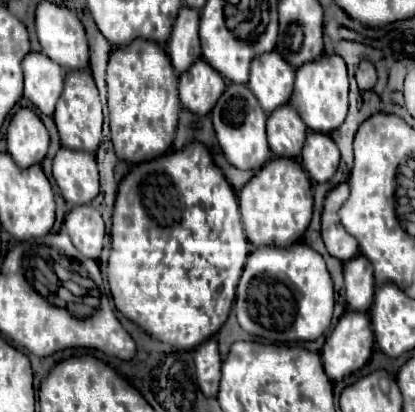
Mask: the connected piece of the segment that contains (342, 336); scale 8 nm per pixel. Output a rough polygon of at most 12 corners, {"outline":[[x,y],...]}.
{"outline":[[345,312],[321,350],[325,374],[341,380],[373,352],[363,312]]}

